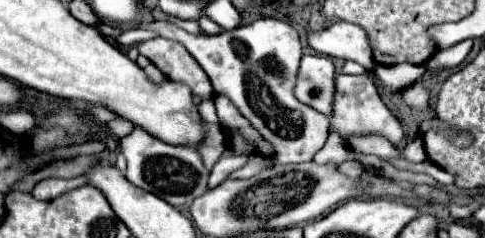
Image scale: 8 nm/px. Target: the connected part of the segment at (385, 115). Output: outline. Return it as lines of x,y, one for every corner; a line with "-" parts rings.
339,74
335,80
335,86
337,86
337,96
335,96
335,110
331,116
331,128
339,130
341,136
359,134
359,132
375,132
375,134
385,136
393,144
397,144
403,138
403,126
381,100
371,74
359,74
359,76

